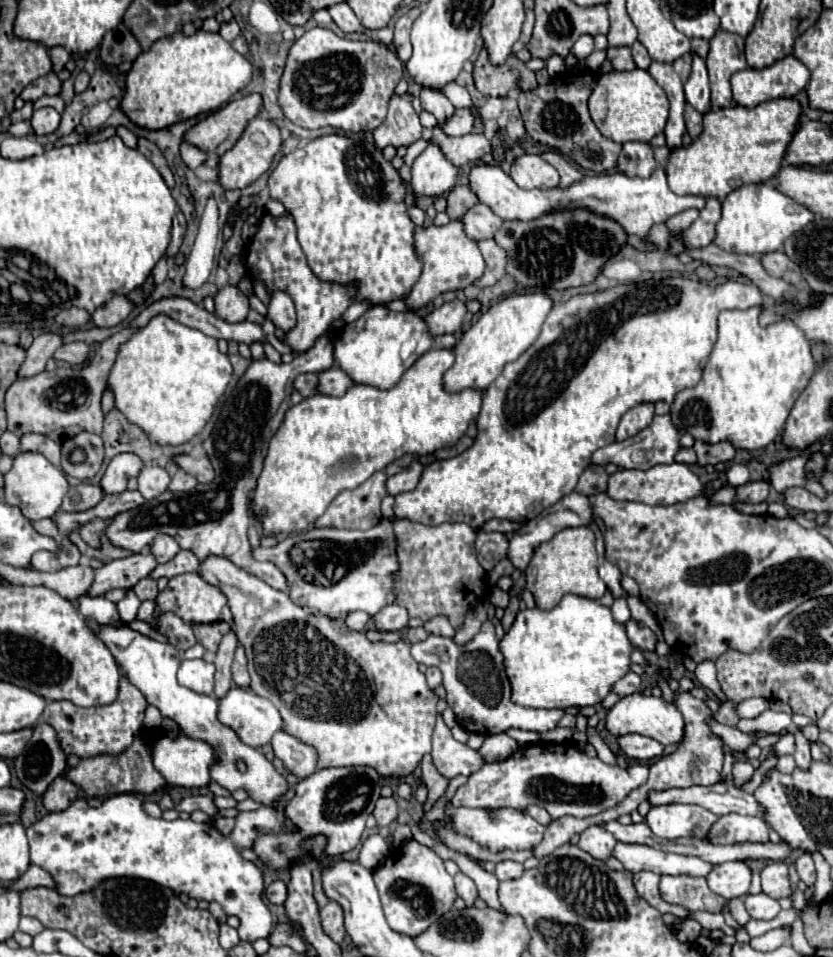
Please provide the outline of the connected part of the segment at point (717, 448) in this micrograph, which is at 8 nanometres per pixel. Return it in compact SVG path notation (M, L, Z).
M696 440L693 448L697 454L696 465L704 468L706 464L716 465L720 462L728 462L736 456L736 448L730 442L718 442L718 444L708 444Z

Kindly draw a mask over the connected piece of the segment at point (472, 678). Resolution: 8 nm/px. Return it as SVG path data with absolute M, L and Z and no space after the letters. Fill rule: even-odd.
M484 622L482 630L468 642L468 646L458 646L452 638L428 636L424 642L412 644L412 658L418 664L438 666L442 670L448 706L454 710L460 726L466 732L500 734L510 728L548 732L554 730L560 718L566 714L564 710L528 710L510 700L512 688L504 670L504 656L500 652L492 622Z

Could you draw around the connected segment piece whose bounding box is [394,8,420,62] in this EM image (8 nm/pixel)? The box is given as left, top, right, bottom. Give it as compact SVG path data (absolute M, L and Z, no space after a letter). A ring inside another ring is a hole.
M410 8L404 16L398 18L396 22L396 32L394 32L394 46L396 46L396 54L402 62L406 62L412 56L412 44L410 44L410 28L412 22L418 18L420 10L418 8Z

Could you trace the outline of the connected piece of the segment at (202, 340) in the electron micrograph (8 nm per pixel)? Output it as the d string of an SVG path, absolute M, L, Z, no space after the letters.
M158 314L120 346L108 384L116 394L116 408L144 428L150 440L184 444L202 432L230 378L232 364L228 354L218 350L216 338Z

